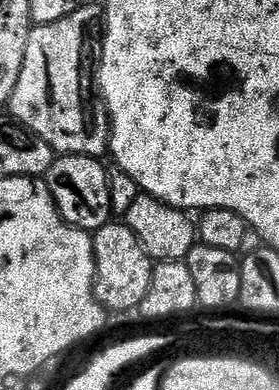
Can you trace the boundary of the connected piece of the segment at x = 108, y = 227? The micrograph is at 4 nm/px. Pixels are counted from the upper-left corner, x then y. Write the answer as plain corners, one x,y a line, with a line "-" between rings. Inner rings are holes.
125,221
105,222
99,230
93,231
94,239
94,295
98,303
108,312
134,310
141,307
144,296
148,296
148,284
152,284
154,259
144,252
136,232
128,228

